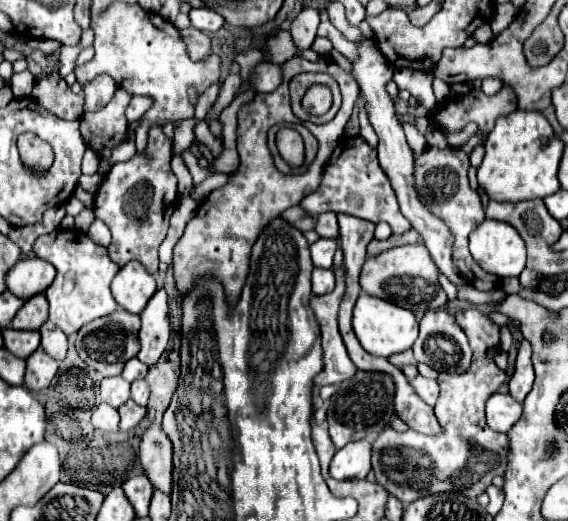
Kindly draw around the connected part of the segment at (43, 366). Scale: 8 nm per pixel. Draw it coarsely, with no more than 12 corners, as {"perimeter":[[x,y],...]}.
{"perimeter":[[41,347],[27,359],[25,387],[51,385],[59,363]]}

